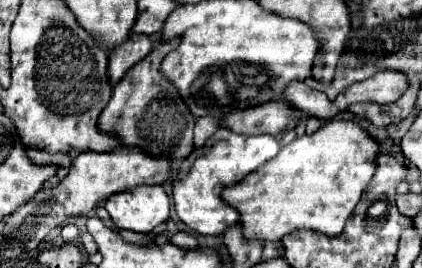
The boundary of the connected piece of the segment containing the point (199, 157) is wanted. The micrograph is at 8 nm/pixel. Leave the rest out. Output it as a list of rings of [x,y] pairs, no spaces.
[[[218,129],[212,137],[206,139],[202,147],[196,147],[178,165],[178,173],[174,177],[174,187],[172,187],[172,199],[178,219],[200,235],[222,235],[230,225],[236,223],[238,215],[236,209],[222,203],[220,191],[228,185],[242,181],[260,165],[276,157],[278,151],[280,151],[278,141],[272,135],[244,137],[234,131]]]

